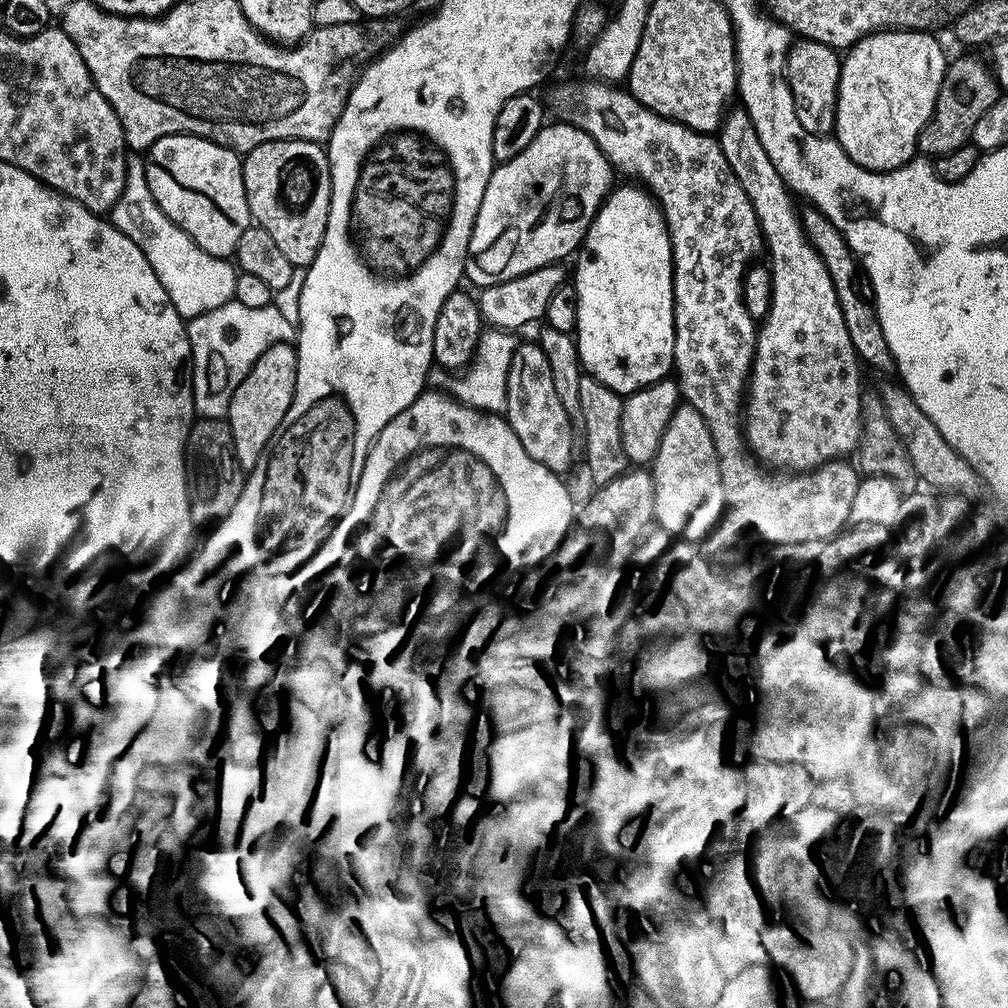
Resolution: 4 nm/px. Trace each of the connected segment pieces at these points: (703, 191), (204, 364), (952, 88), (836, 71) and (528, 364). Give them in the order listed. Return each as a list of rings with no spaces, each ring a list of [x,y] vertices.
[[[584,78],[581,84],[560,84],[549,94],[548,100],[546,96],[546,104],[550,109],[551,115],[552,112],[556,115],[553,117],[555,117],[557,121],[573,124],[575,128],[581,128],[583,132],[590,134],[613,169],[615,169],[619,175],[621,172],[624,178],[631,178],[633,181],[643,185],[647,191],[651,192],[653,200],[659,204],[660,209],[664,211],[664,221],[668,227],[670,242],[672,243],[672,289],[674,290],[674,326],[676,327],[676,333],[674,334],[674,358],[672,359],[674,376],[680,385],[681,397],[683,397],[690,406],[694,406],[694,410],[698,410],[698,414],[702,414],[702,418],[710,430],[710,438],[714,442],[716,457],[720,460],[720,473],[722,474],[722,486],[724,487],[724,502],[726,505],[727,519],[732,519],[733,526],[736,527],[746,539],[757,540],[760,544],[768,544],[767,546],[775,546],[777,544],[813,546],[812,544],[817,543],[816,545],[819,545],[821,542],[828,542],[833,538],[839,537],[836,535],[843,530],[844,523],[846,525],[849,523],[852,515],[852,507],[854,506],[854,494],[858,494],[858,486],[862,479],[861,473],[858,471],[855,463],[841,458],[839,460],[832,460],[828,464],[823,464],[821,468],[817,468],[811,472],[793,472],[789,474],[779,470],[766,470],[765,465],[761,464],[746,447],[742,427],[742,405],[746,399],[748,373],[752,367],[752,359],[756,353],[758,324],[757,321],[752,320],[746,314],[746,306],[742,302],[742,282],[744,281],[745,272],[748,271],[753,261],[759,257],[756,255],[758,255],[759,252],[761,255],[762,249],[764,248],[764,238],[760,234],[760,223],[756,217],[754,206],[750,202],[750,198],[746,198],[746,190],[742,190],[738,178],[734,178],[734,174],[730,170],[730,162],[726,162],[726,154],[722,154],[722,150],[720,149],[719,139],[717,139],[715,135],[707,132],[695,132],[694,130],[690,130],[684,124],[679,124],[670,118],[660,116],[656,112],[652,112],[649,108],[644,108],[642,102],[638,102],[638,98],[634,98],[631,92],[612,82]]]
[[[293,271],[289,284],[278,293],[278,304],[251,309],[233,300],[218,310],[196,316],[187,321],[188,341],[192,347],[192,401],[196,412],[205,420],[227,417],[230,398],[254,362],[272,345],[293,343],[296,325],[300,323],[300,291],[304,272]]]
[[[960,56],[944,69],[942,86],[938,90],[936,105],[932,118],[922,130],[916,147],[924,158],[935,158],[942,154],[950,154],[950,150],[958,150],[958,146],[969,143],[974,126],[978,126],[978,118],[994,106],[994,102],[1002,95],[992,69],[976,56]]]
[[[800,38],[789,47],[788,57],[784,63],[784,77],[788,80],[790,94],[794,98],[794,114],[798,114],[802,130],[815,136],[831,137],[835,133],[841,63],[837,49],[822,42]]]
[[[517,343],[514,358],[508,371],[508,410],[506,419],[514,434],[518,434],[518,442],[522,442],[522,450],[534,458],[534,462],[542,462],[552,472],[564,474],[572,464],[572,455],[578,452],[578,436],[574,431],[572,419],[566,414],[566,406],[562,406],[558,394],[554,391],[554,378],[550,378],[550,362],[546,362],[546,354],[542,354],[539,343]]]

